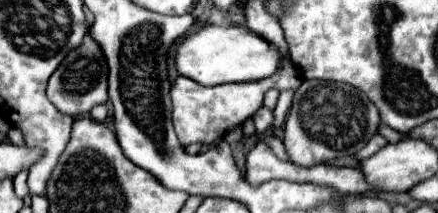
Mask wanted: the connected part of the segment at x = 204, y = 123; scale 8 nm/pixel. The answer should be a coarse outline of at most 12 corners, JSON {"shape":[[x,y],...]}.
{"shape":[[286,63],[262,83],[200,85],[178,77],[172,121],[178,139],[214,143],[252,117],[268,89],[296,91]]}

